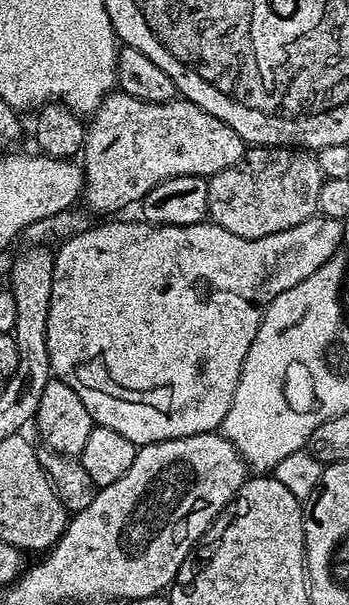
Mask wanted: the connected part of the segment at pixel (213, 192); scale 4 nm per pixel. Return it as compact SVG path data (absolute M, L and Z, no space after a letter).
M251 145L244 150L241 161L207 179L207 213L210 222L221 225L221 229L229 229L229 233L237 237L269 237L281 233L281 229L301 225L301 221L318 212L317 196L323 181L314 154L293 147Z

